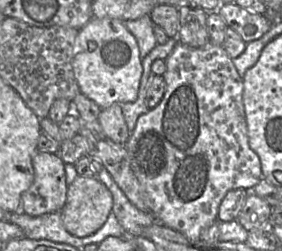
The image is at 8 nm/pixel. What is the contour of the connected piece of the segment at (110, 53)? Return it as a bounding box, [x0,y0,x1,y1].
[72,17,143,109]

